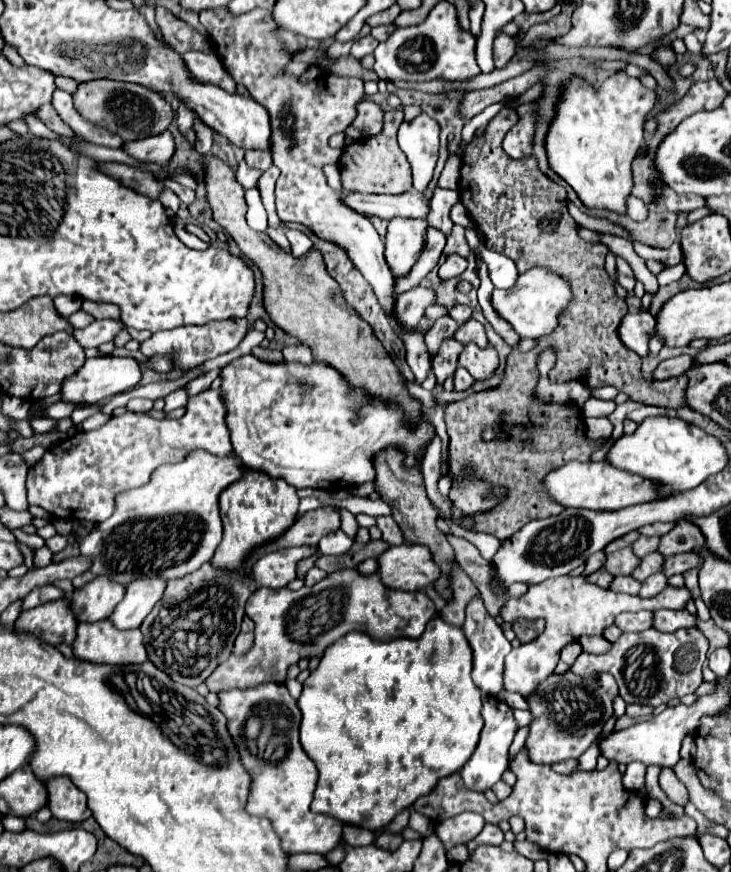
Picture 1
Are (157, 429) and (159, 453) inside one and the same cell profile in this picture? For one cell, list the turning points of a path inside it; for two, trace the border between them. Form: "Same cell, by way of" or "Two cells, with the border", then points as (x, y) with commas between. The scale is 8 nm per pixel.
Same cell, by way of (155, 441)

